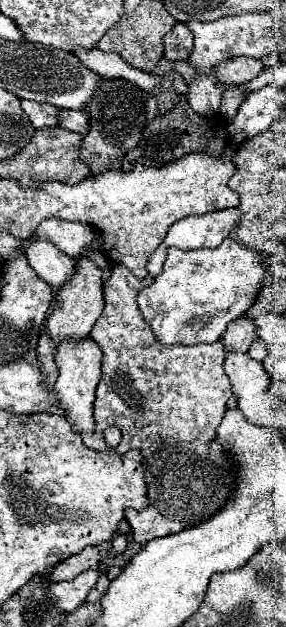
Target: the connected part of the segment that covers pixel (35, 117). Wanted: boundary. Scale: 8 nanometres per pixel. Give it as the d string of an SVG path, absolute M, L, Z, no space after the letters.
M22 101L22 111L28 115L34 129L44 129L44 127L58 125L58 109L48 105L48 103Z

